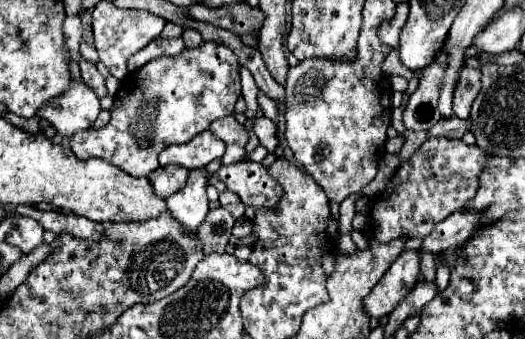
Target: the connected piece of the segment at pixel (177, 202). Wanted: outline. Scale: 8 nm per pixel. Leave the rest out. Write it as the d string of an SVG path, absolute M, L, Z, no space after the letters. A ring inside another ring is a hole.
M199 168L189 174L187 186L183 186L179 192L167 198L169 212L173 214L175 220L185 224L187 230L193 230L191 236L195 236L197 226L205 220L209 212L205 188L207 188L207 170Z

